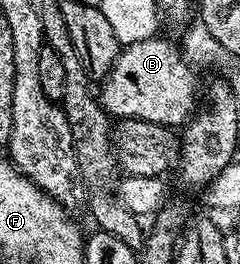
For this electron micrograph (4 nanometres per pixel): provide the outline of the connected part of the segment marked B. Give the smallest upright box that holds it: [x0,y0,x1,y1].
[97,38,196,126]

